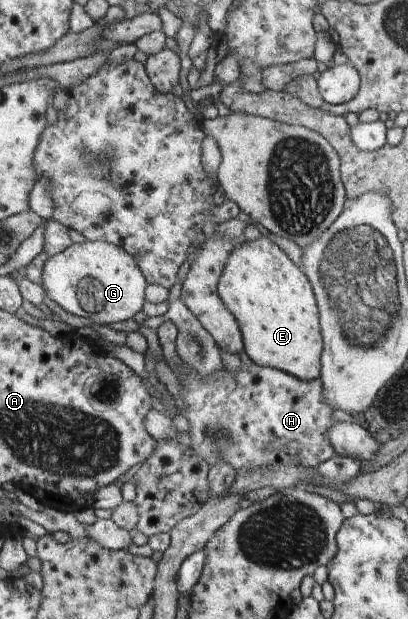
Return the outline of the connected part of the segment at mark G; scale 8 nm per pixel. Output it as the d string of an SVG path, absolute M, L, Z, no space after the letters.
M87 239L83 243L73 244L67 251L50 257L43 275L43 288L50 299L66 312L74 316L88 318L95 324L106 326L128 321L136 313L141 313L144 305L146 305L146 287L148 287L149 282L145 279L134 257L124 248L118 247L117 244Z

